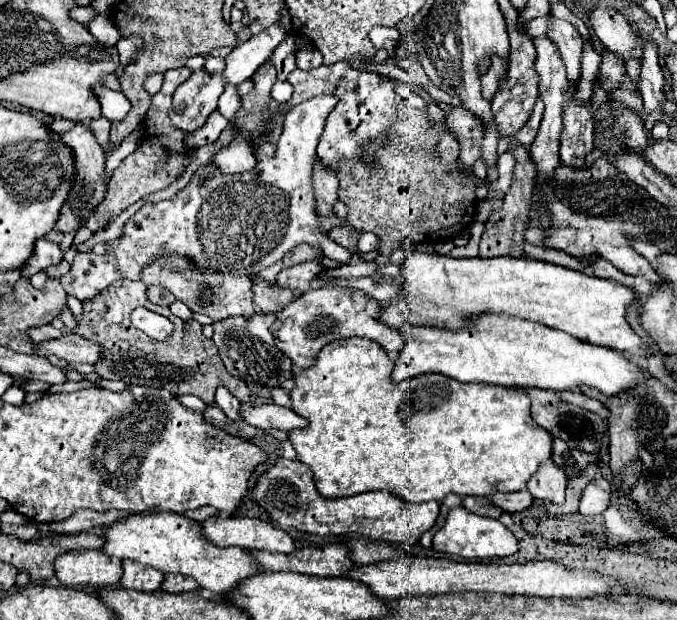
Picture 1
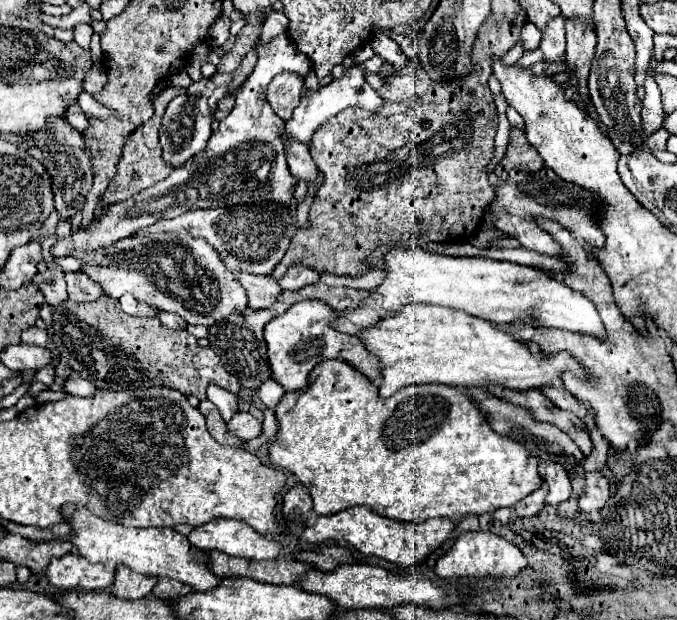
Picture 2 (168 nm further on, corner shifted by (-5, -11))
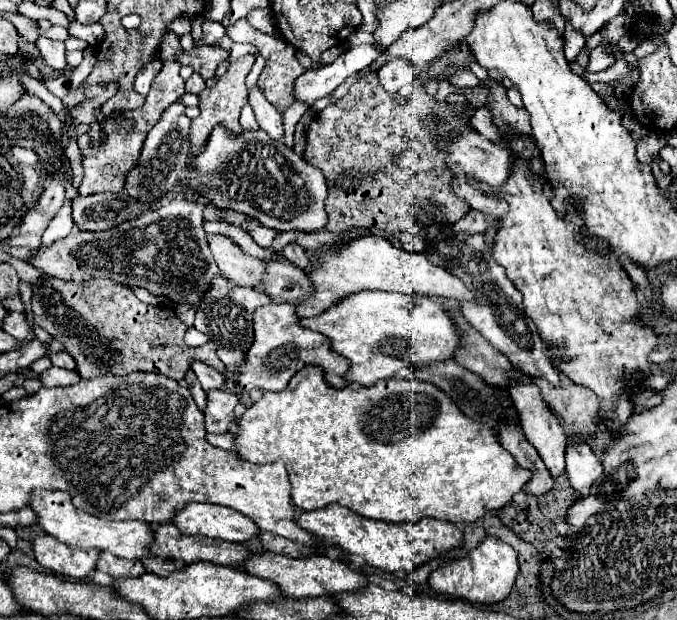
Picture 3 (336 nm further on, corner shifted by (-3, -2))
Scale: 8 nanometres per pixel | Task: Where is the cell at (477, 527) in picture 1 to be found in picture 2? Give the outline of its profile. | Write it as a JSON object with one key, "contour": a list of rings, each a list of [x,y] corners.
{"contour":[[[462,532],[452,548],[438,558],[436,574],[440,578],[480,578],[480,576],[516,576],[526,566],[526,556],[516,544],[492,532]]]}

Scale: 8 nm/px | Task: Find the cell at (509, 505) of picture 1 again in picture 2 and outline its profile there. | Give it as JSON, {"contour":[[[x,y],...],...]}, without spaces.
{"contour":[[[538,488],[536,492],[532,492],[530,496],[522,498],[516,506],[514,506],[514,512],[518,516],[534,516],[536,512],[540,512],[544,508],[544,496],[546,496],[548,488]]]}

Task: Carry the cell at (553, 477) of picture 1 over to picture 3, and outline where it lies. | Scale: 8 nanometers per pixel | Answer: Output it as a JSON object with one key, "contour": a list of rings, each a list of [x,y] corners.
{"contour":[[[512,383],[508,387],[508,391],[510,391],[510,397],[514,401],[514,407],[516,407],[518,415],[520,415],[522,429],[528,429],[526,431],[528,441],[534,445],[534,449],[538,451],[538,455],[542,457],[542,461],[546,463],[546,467],[550,469],[550,473],[554,477],[560,477],[564,473],[566,435],[564,435],[564,429],[562,429],[562,423],[560,423],[558,415],[550,407],[546,407],[546,401],[542,399],[540,389],[534,383]]]}

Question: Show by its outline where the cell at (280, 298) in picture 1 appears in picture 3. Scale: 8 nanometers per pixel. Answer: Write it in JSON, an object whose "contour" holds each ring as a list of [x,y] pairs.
{"contour":[[[224,235],[208,237],[208,247],[212,257],[226,279],[238,283],[242,287],[258,287],[264,271],[264,261],[256,257],[248,257],[242,253],[238,245],[234,245]]]}

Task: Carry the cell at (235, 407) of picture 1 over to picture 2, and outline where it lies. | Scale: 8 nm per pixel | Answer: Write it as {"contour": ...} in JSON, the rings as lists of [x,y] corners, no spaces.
{"contour":[[[218,386],[208,388],[208,400],[218,406],[224,422],[228,422],[238,412],[238,398],[236,398],[236,394],[226,392],[226,390],[218,388]]]}

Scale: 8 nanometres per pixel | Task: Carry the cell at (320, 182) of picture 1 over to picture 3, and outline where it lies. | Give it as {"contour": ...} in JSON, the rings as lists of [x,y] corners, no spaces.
{"contour":[[[252,87],[252,89],[248,91],[248,103],[250,103],[250,107],[254,109],[254,115],[256,115],[258,125],[260,125],[272,139],[280,139],[280,141],[282,141],[282,135],[284,135],[282,115],[278,113],[278,109],[274,109],[274,107],[270,105],[268,99],[264,99],[264,93],[262,93],[258,87]]]}

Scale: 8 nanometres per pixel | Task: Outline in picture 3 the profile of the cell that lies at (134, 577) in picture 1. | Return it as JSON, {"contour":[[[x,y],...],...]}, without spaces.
{"contour":[[[106,551],[100,553],[100,557],[96,561],[96,569],[104,571],[112,577],[138,577],[138,575],[146,573],[140,559],[122,559],[122,557],[110,555]]]}

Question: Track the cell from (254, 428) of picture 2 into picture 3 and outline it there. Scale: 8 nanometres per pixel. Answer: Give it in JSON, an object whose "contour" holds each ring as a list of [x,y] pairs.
{"contour":[[[212,389],[206,393],[206,409],[204,409],[204,429],[206,433],[226,433],[234,427],[234,407],[238,405],[238,397],[220,389]]]}

